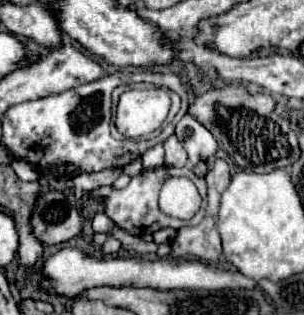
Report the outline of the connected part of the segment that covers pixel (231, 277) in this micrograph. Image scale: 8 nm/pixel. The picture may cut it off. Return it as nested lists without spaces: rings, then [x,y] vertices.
[[[61,249],[53,253],[45,265],[43,265],[43,275],[47,283],[43,283],[45,289],[67,295],[67,297],[77,297],[85,293],[89,287],[99,287],[99,285],[137,285],[137,287],[155,287],[155,289],[227,289],[227,287],[243,287],[243,289],[253,289],[257,283],[239,271],[225,271],[225,269],[213,269],[205,263],[199,261],[181,261],[181,263],[171,263],[167,259],[159,261],[143,261],[143,259],[103,259],[97,261],[93,257],[87,257],[79,249]]]

